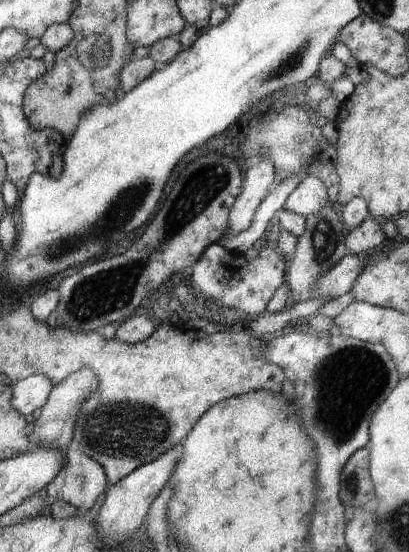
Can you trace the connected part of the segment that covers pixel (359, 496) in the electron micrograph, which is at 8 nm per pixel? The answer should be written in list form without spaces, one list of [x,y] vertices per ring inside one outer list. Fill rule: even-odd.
[[[368,446],[355,451],[348,458],[339,483],[339,498],[344,507],[362,510],[368,501],[376,497],[369,472],[370,458]]]

